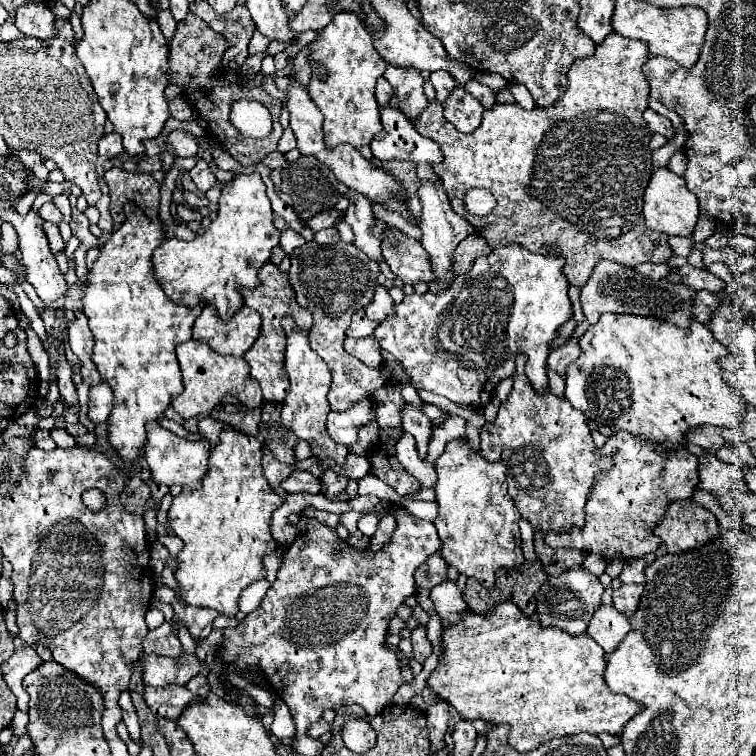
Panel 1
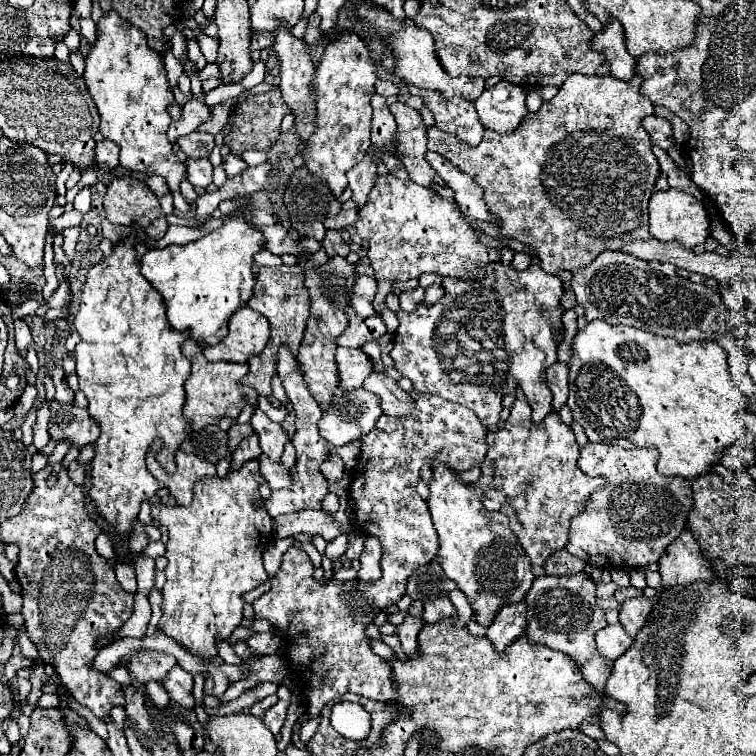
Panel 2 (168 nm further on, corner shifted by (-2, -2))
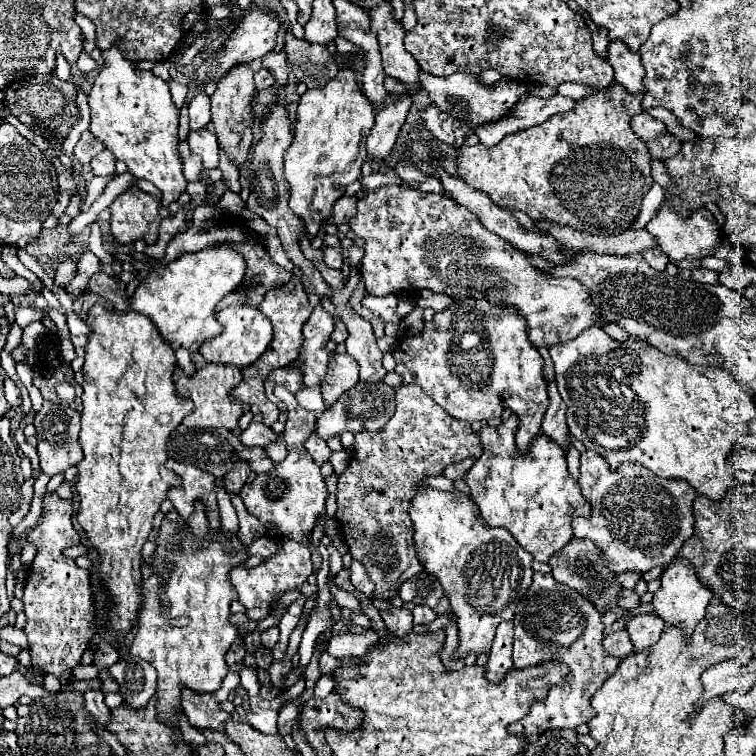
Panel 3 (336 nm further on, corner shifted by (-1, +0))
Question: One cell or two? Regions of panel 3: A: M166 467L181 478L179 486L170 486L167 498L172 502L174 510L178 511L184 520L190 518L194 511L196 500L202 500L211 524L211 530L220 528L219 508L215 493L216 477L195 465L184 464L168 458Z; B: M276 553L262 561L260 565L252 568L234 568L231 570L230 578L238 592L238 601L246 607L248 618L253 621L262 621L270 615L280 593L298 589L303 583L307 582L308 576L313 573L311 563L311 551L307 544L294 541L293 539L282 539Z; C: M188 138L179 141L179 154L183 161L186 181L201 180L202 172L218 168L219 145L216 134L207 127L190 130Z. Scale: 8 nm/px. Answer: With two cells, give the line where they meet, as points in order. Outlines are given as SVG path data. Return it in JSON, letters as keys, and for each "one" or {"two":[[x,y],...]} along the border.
{"A":"one","B":"one","C":{"two":[[185,140],[187,147],[200,158],[206,170]]}}

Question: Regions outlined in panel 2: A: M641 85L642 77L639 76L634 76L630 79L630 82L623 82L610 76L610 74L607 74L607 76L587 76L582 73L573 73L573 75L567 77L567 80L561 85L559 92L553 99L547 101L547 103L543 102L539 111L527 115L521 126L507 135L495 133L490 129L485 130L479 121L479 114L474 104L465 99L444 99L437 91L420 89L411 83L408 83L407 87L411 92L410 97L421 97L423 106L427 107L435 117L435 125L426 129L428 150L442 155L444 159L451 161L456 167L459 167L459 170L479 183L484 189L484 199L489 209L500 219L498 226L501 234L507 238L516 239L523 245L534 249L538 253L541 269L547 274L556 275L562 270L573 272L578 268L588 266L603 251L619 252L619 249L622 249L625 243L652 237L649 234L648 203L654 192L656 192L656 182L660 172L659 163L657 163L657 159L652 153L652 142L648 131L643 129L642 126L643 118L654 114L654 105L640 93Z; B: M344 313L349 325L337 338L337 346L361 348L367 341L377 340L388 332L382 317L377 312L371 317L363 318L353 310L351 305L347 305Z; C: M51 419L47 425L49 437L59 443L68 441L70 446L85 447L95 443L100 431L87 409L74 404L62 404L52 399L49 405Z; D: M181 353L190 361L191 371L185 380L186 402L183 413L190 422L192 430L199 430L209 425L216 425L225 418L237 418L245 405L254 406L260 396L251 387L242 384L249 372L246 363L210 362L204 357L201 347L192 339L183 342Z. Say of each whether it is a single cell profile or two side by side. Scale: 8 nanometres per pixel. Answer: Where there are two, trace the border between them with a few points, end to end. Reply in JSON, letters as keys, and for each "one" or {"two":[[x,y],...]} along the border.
{"A":{"two":[[434,126],[456,136],[469,146],[476,145],[482,138],[485,130]]},"B":"one","C":"one","D":"one"}

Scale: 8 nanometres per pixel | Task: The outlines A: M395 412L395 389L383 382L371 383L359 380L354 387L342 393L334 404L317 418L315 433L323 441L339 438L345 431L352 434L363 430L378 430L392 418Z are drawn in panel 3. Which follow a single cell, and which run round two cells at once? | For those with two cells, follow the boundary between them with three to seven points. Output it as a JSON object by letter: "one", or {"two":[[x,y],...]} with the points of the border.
{"A":"one"}

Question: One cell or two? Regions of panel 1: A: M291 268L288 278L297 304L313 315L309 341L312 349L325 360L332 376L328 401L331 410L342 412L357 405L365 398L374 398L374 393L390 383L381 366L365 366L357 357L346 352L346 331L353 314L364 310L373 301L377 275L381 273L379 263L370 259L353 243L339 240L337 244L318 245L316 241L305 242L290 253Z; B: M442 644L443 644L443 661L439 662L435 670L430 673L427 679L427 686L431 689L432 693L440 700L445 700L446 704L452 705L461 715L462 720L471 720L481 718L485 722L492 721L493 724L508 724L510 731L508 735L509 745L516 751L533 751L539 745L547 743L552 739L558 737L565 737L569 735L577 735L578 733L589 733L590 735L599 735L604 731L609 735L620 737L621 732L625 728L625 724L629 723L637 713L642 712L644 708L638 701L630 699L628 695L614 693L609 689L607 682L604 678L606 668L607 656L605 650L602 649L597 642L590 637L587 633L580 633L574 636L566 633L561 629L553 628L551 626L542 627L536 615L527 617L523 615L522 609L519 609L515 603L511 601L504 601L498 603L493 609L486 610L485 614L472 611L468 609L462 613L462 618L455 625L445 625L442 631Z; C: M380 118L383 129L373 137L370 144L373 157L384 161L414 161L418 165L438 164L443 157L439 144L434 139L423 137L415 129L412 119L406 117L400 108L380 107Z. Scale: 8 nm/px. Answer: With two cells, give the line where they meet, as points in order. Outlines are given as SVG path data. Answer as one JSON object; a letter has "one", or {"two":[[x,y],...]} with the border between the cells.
{"A":"one","B":"one","C":"one"}

